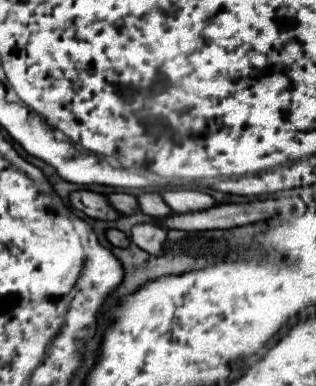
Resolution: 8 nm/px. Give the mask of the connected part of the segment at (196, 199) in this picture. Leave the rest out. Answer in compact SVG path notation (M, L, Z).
M167 190L161 194L163 200L171 206L177 214L189 214L189 212L201 212L207 208L213 208L217 202L213 196L197 190Z

